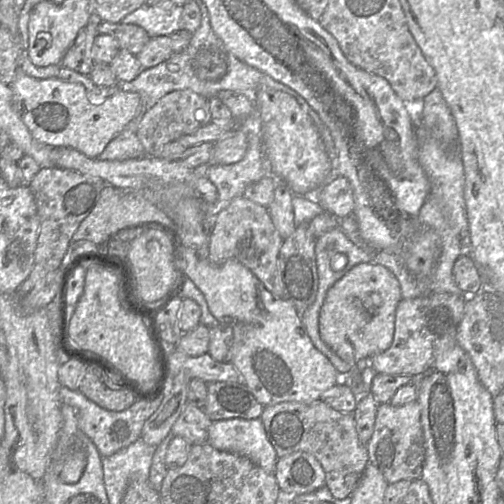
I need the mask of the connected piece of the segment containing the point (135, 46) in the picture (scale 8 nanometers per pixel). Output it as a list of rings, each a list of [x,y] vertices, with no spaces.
[[[102,21],[98,25],[99,34],[109,34],[125,49],[136,55],[149,42],[151,37],[145,29],[136,24],[111,23]]]

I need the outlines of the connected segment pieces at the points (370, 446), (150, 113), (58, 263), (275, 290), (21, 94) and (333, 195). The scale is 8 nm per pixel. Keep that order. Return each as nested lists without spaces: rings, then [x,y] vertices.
[[[418,400],[402,406],[393,406],[389,402],[380,403],[374,431],[366,446],[369,463],[382,472],[389,484],[420,478],[425,460],[425,443],[421,425],[421,406]]]
[[[174,90],[164,95],[145,112],[136,132],[147,156],[158,156],[162,148],[180,137],[191,134],[212,121],[209,99],[189,90]]]
[[[42,167],[28,184],[36,202],[39,232],[35,249],[35,263],[47,270],[62,270],[62,260],[72,236],[88,216],[106,186],[100,177],[86,175],[72,169]]]
[[[244,195],[238,196],[217,215],[210,232],[209,261],[213,265],[222,265],[226,260],[236,258],[254,273],[273,297],[281,299],[283,287],[277,265],[283,240],[272,222],[268,208],[252,202]]]
[[[17,67],[10,87],[14,109],[34,139],[49,146],[74,148],[90,158],[97,158],[141,110],[141,98],[136,92],[121,88],[102,103],[94,104],[81,84],[66,82],[57,77],[33,78],[20,67]]]
[[[333,175],[311,197],[314,197],[324,211],[337,218],[351,215],[354,210],[354,195],[350,182],[342,176]]]

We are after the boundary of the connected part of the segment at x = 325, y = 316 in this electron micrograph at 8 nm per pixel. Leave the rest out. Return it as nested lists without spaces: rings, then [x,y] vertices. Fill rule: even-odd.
[[[373,262],[357,264],[336,281],[326,293],[319,314],[321,338],[336,355],[354,366],[360,359],[372,357],[391,345],[395,313],[401,299],[399,282],[387,267]]]

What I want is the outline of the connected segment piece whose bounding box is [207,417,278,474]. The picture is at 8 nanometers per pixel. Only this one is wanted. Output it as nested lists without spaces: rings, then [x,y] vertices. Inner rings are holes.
[[[231,418],[211,422],[208,444],[221,451],[245,456],[264,471],[275,473],[277,455],[269,442],[261,418]]]

